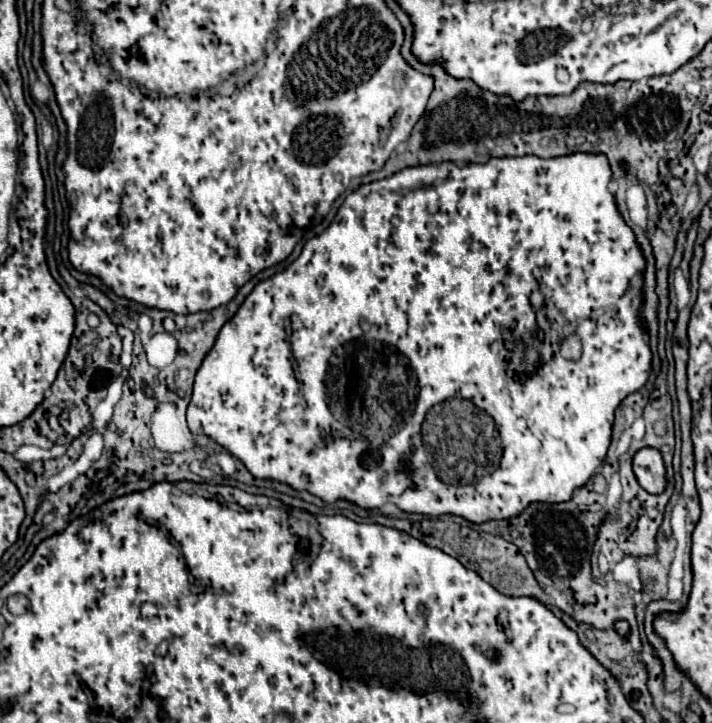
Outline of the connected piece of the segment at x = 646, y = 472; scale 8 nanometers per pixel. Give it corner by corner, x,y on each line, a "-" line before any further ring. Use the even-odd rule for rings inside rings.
645,447
645,449
637,451
635,459
633,459
633,471
635,471
635,477
637,477
639,485
647,493
657,495
657,493
665,491
667,471
665,471
663,457
661,457
661,453
657,449

